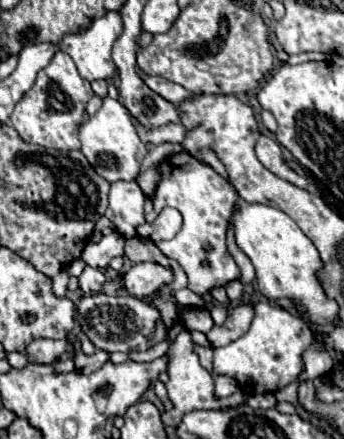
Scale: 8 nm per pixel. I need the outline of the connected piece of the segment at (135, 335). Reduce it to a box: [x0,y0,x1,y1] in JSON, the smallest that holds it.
[77,293,167,353]

